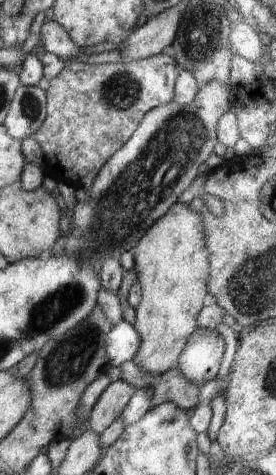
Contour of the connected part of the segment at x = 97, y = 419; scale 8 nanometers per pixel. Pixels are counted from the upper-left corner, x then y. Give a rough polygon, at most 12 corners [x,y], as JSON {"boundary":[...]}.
{"boundary":[[110,382],[93,407],[89,427],[101,434],[127,406],[135,387]]}

